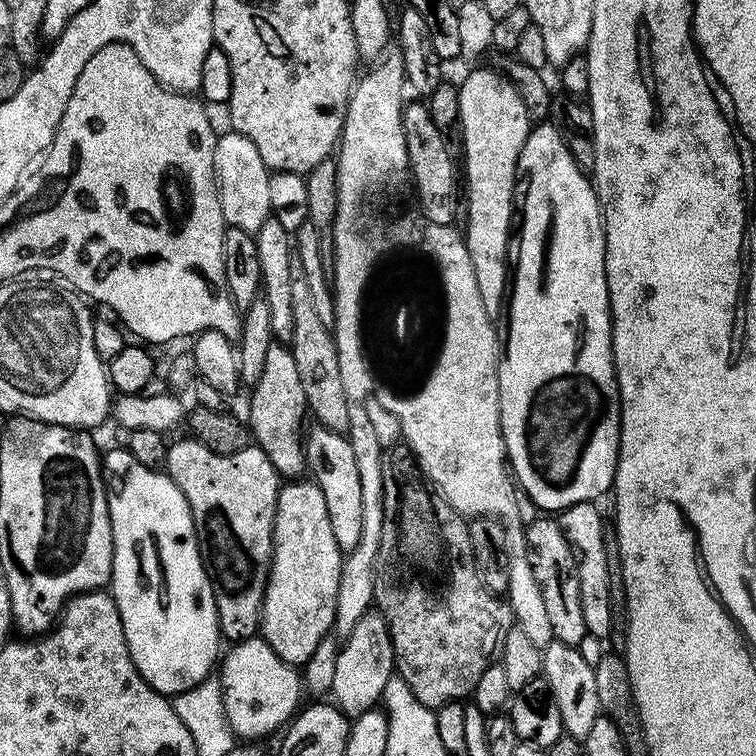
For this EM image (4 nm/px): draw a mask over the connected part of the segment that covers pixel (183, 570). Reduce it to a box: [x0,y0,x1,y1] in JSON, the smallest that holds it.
[102,446,222,698]

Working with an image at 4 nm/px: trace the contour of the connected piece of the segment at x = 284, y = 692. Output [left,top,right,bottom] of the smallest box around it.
[218,635,302,738]

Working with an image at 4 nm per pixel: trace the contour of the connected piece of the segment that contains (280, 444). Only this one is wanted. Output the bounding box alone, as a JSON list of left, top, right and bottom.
[246,343,308,477]

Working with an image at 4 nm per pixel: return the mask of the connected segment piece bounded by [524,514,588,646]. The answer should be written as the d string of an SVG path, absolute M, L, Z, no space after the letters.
M548 514L537 515L534 522L524 528L524 552L534 570L534 582L542 590L542 602L550 613L550 630L555 639L564 644L579 645L588 635L586 622L582 619L580 583L576 577L576 559L562 534L559 519Z

